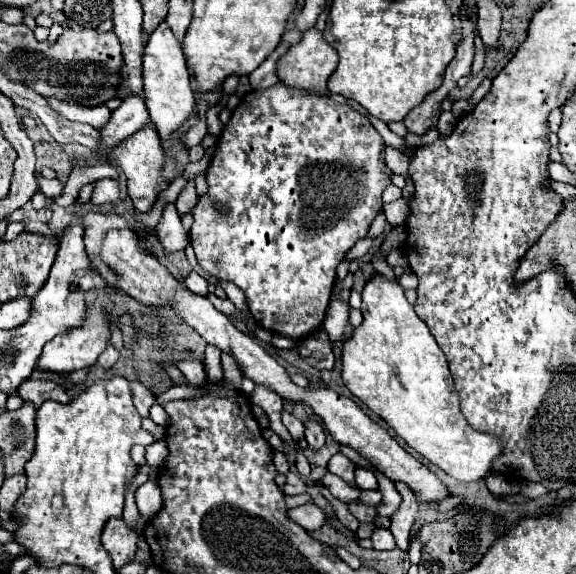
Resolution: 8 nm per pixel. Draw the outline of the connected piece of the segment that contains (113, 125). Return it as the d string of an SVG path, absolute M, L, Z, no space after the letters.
M131 93L113 111L113 121L105 129L101 129L101 133L105 133L105 141L121 141L121 137L133 135L145 123L149 123L149 111L145 107L145 97L143 93L141 95Z

